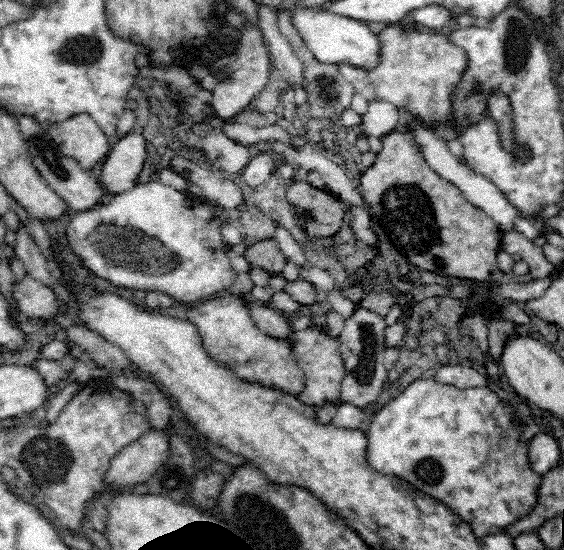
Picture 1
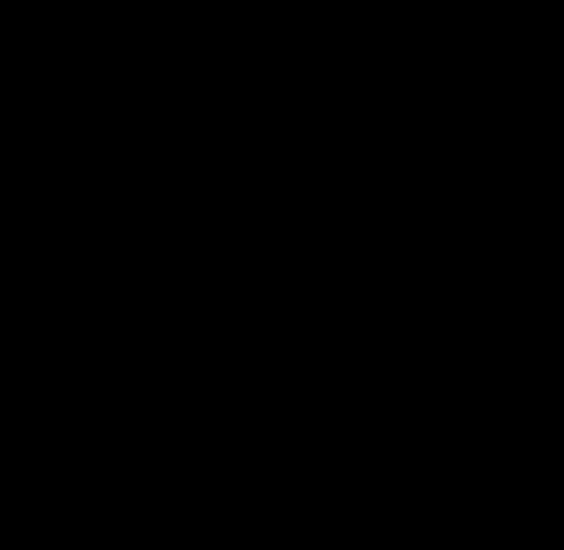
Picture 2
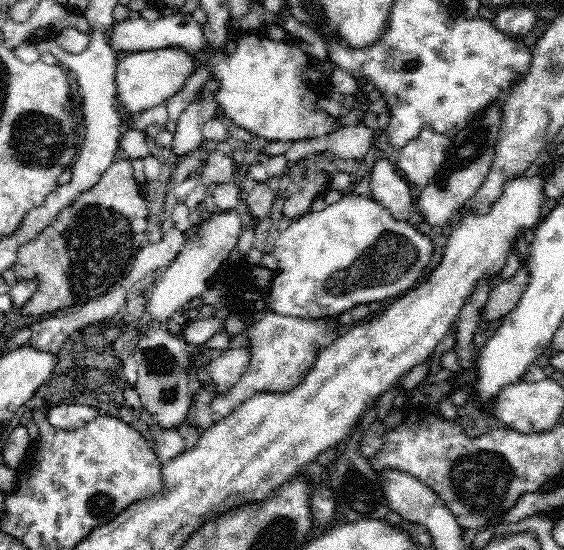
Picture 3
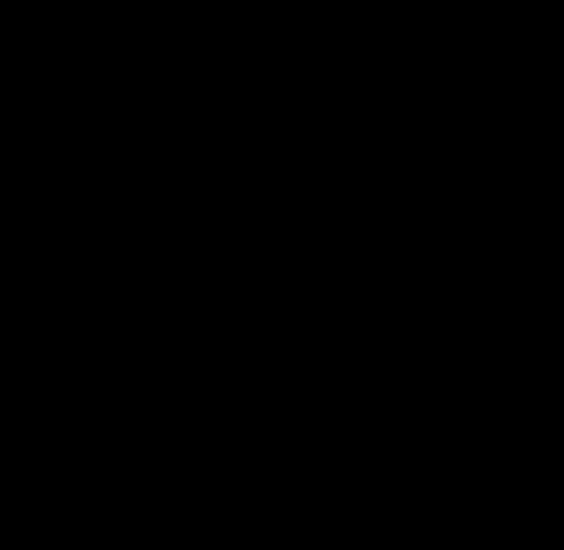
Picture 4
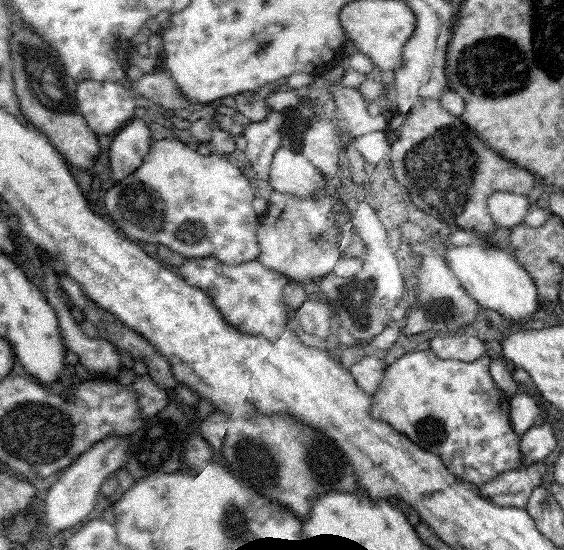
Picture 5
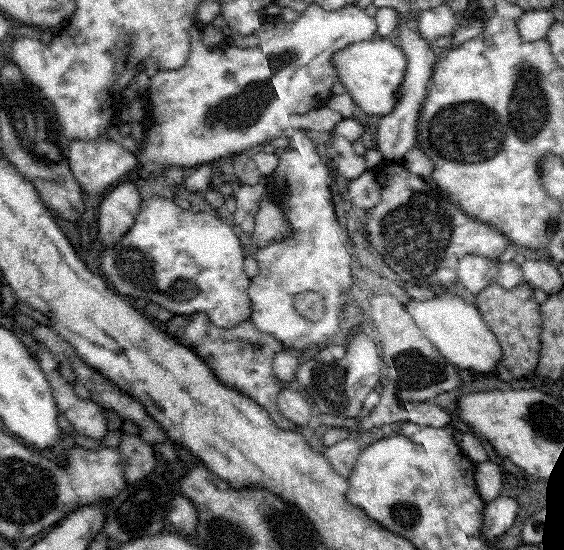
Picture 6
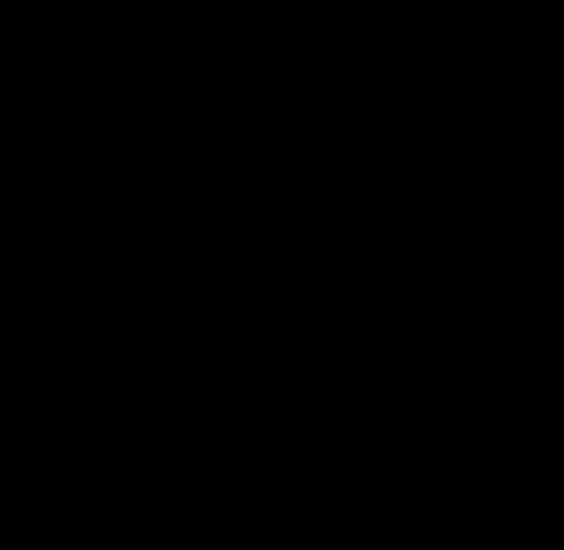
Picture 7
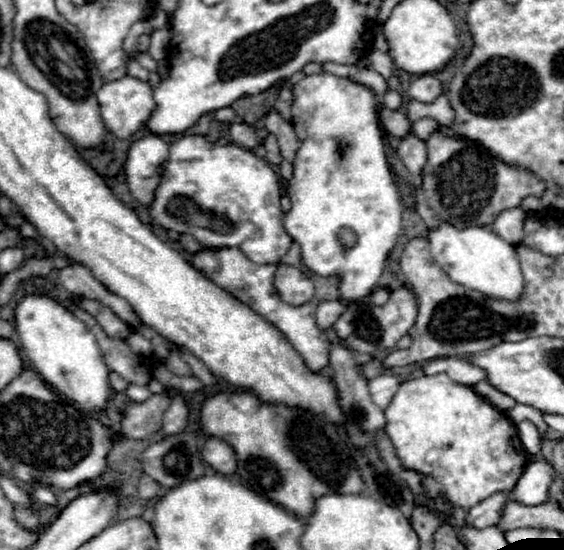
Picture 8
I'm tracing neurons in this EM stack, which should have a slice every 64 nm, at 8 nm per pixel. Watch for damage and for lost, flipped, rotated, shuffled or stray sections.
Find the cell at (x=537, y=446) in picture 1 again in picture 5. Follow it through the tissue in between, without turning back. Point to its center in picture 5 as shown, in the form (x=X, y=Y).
(x=538, y=442)

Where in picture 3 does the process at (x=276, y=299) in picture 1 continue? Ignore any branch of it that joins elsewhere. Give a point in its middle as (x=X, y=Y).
(x=221, y=342)

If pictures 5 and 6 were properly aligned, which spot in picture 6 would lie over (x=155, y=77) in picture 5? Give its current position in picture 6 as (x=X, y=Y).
(x=147, y=136)

